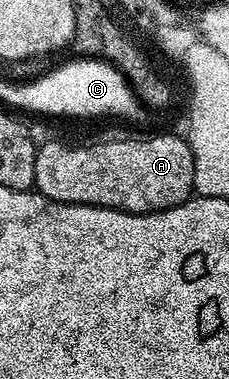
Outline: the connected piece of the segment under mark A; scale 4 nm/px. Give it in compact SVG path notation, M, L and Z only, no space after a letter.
M158 133L155 135L155 137L114 137L111 139L111 141L94 141L91 143L91 145L69 145L69 143L66 141L46 141L43 143L43 145L41 142L41 144L37 146L37 151L38 154L36 155L36 171L34 172L34 189L39 193L43 193L43 195L45 195L48 199L52 199L53 201L63 201L66 205L99 205L105 209L119 209L125 213L159 213L161 209L171 209L180 203L189 201L192 194L194 193L194 156L190 150L190 142L185 136L177 137L177 135L174 133Z

